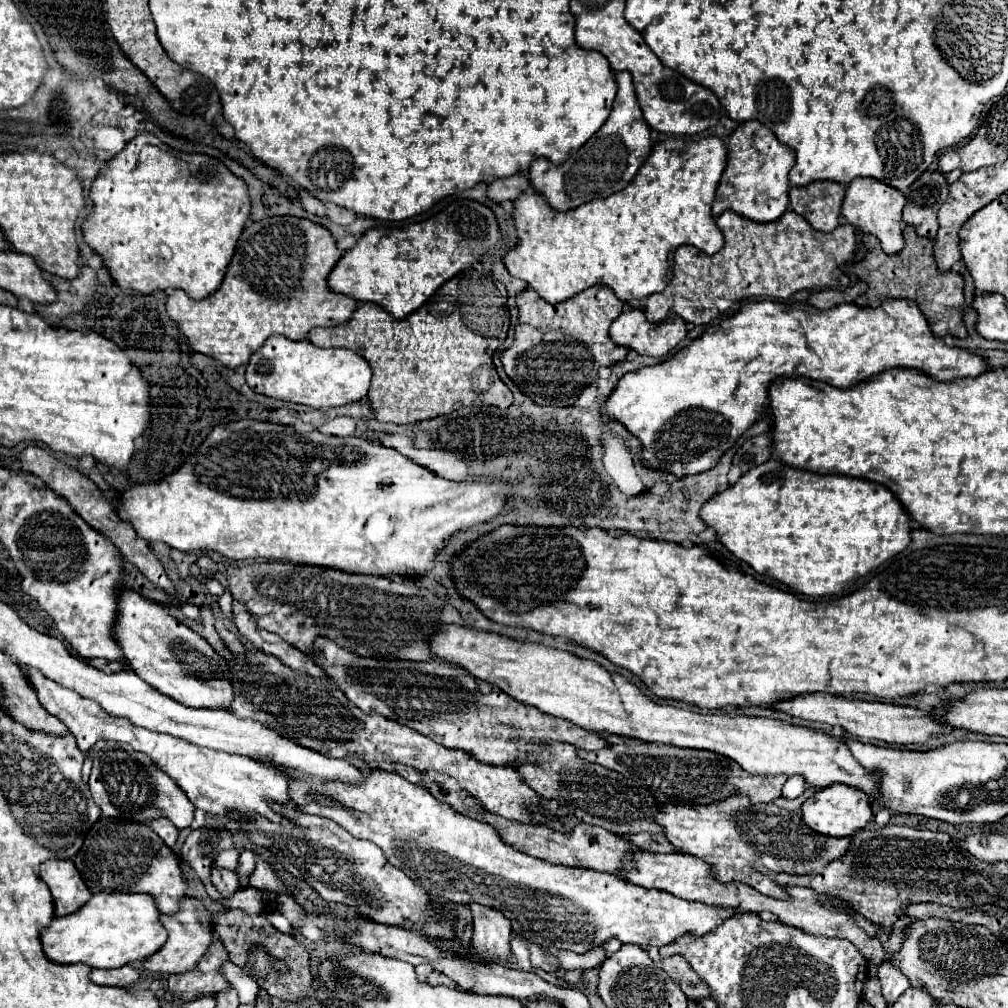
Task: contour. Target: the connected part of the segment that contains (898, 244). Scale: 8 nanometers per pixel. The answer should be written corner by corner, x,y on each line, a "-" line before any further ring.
855,178
853,182
847,184
841,214
851,226
859,228
865,234
877,236
885,254
897,254
903,248
903,220
901,220
903,206
905,206
905,196
899,190
893,190
891,186
885,186
873,178
869,180

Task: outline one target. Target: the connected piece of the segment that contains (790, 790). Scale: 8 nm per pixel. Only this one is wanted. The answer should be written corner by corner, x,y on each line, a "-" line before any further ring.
791,776
783,786
783,798
797,798
797,796
801,796
805,792
805,788
807,786
805,786
805,782
801,782
801,778

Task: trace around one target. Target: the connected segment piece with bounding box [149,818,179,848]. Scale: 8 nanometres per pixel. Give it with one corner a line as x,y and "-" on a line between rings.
163,818
163,820
153,820
149,826
151,826
153,832
157,832
157,836
159,836
169,848
173,848
179,832
177,832
177,828
175,828
167,818

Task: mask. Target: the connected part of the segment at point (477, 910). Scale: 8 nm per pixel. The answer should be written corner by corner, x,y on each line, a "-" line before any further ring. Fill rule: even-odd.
469,902
473,914
473,940
471,950
475,954
489,954
499,960
511,956
509,936
511,922
495,908
483,906
479,902

